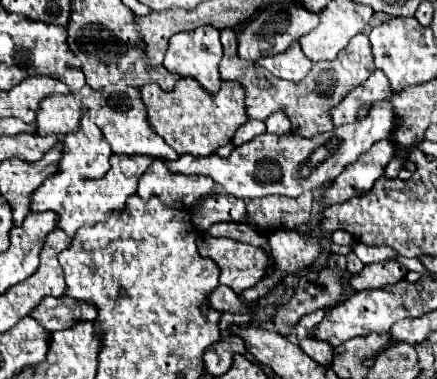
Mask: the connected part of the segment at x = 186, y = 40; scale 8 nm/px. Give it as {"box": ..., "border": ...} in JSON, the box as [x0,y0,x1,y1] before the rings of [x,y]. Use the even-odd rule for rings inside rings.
{"box":[163,24,223,94],"border":[[[205,24],[205,26],[195,28],[191,32],[179,32],[179,34],[171,36],[163,66],[169,72],[175,72],[179,76],[197,78],[199,84],[203,84],[203,88],[207,88],[207,92],[215,94],[219,90],[219,86],[221,86],[221,78],[219,78],[221,58],[223,58],[223,46],[219,42],[219,30]]]}

